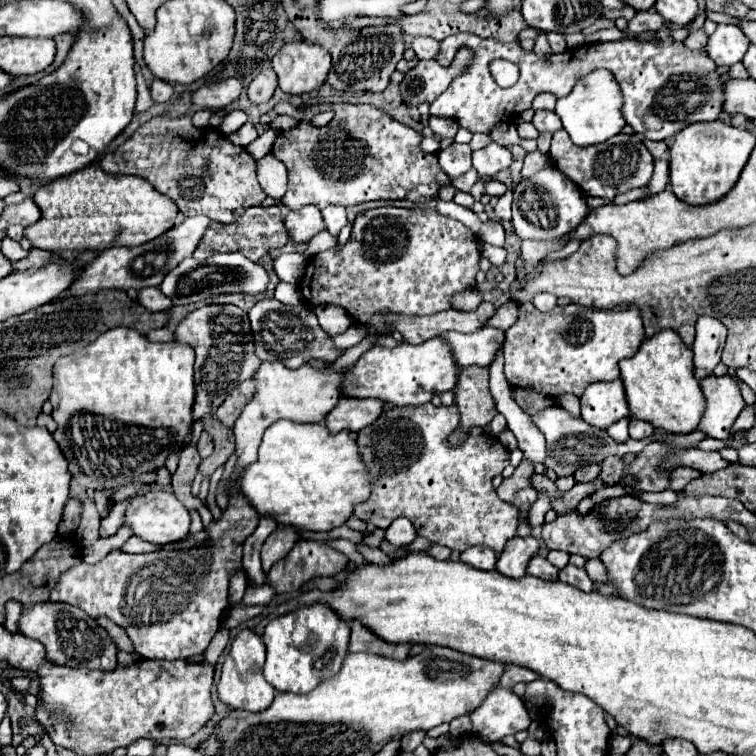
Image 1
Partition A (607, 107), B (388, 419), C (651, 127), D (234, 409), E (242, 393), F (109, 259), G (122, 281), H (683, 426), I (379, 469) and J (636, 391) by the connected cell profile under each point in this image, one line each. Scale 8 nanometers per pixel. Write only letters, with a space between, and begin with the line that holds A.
A
B I
C
D E
F G
H J

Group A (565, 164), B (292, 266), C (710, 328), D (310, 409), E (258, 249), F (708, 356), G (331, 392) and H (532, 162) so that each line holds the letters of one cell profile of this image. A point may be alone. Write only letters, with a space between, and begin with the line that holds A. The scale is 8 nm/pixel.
A
B
C F
D G
E
H

